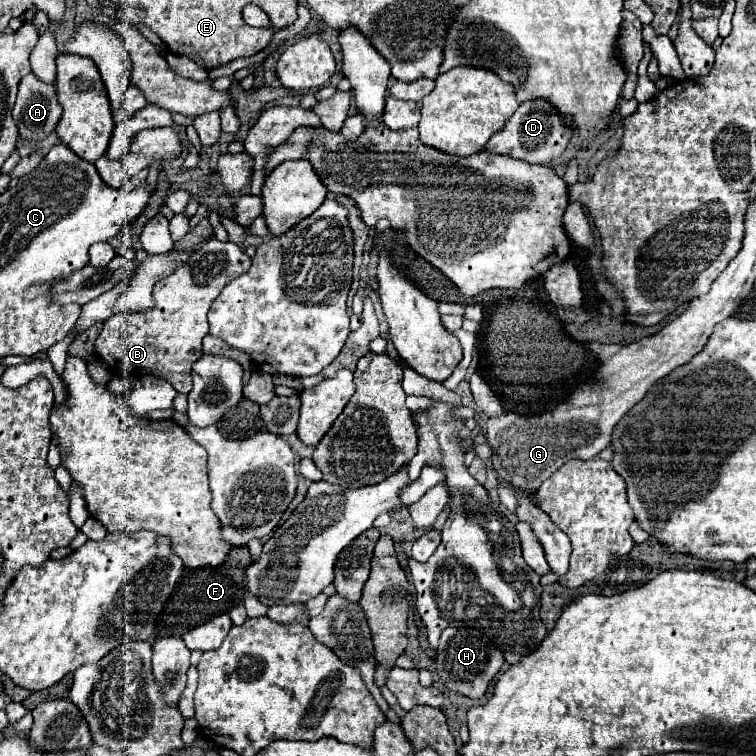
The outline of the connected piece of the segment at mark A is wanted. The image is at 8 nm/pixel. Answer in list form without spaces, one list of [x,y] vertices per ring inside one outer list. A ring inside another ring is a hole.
[[[34,73],[26,75],[20,81],[12,115],[24,139],[38,141],[48,137],[60,121],[56,87],[40,81]]]

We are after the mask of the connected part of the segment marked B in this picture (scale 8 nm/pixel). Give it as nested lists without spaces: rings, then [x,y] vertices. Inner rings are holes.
[[[216,237],[206,241],[196,253],[190,255],[188,263],[180,265],[172,275],[160,279],[154,285],[154,299],[156,307],[148,313],[134,313],[134,315],[114,315],[104,323],[102,333],[96,339],[96,351],[102,357],[102,361],[112,369],[116,375],[124,377],[142,377],[142,375],[158,375],[168,379],[178,393],[188,393],[192,387],[192,365],[202,355],[202,339],[208,333],[208,319],[206,313],[212,305],[212,301],[220,295],[226,283],[236,279],[238,275],[246,273],[250,269],[250,257],[232,241],[222,243]]]

